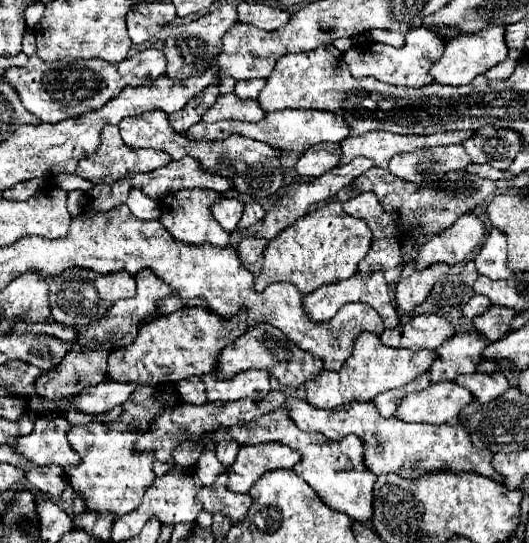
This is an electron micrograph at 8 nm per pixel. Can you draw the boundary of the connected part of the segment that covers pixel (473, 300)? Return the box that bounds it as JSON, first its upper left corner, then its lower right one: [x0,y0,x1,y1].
[464,295,490,319]

